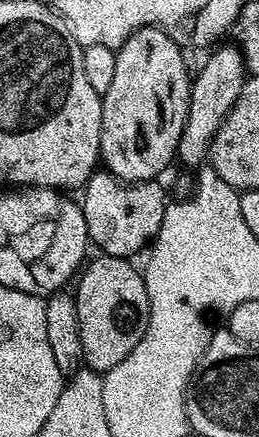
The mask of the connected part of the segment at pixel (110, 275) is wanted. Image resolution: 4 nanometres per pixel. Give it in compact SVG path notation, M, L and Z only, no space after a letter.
M102 254L96 257L91 265L88 263L82 269L73 295L83 347L82 359L86 367L102 374L117 366L117 362L121 362L121 358L128 356L133 346L141 342L149 322L149 298L140 269L134 268L130 259Z

